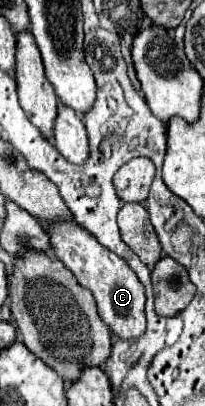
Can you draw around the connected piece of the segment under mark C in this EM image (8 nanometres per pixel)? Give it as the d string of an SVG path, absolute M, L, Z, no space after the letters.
M75 221L65 223L41 223L47 227L47 233L53 243L53 253L57 259L63 261L63 265L77 277L77 281L89 289L97 301L99 317L107 323L113 335L119 339L139 339L145 329L145 289L139 277L129 269L129 265L111 253L107 247L97 243L91 233L87 233L83 227L79 227Z

